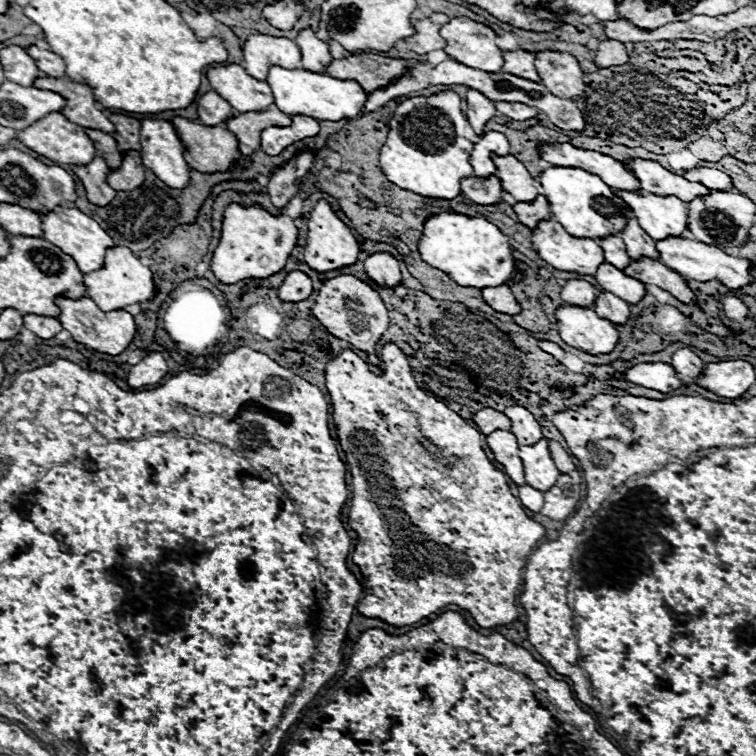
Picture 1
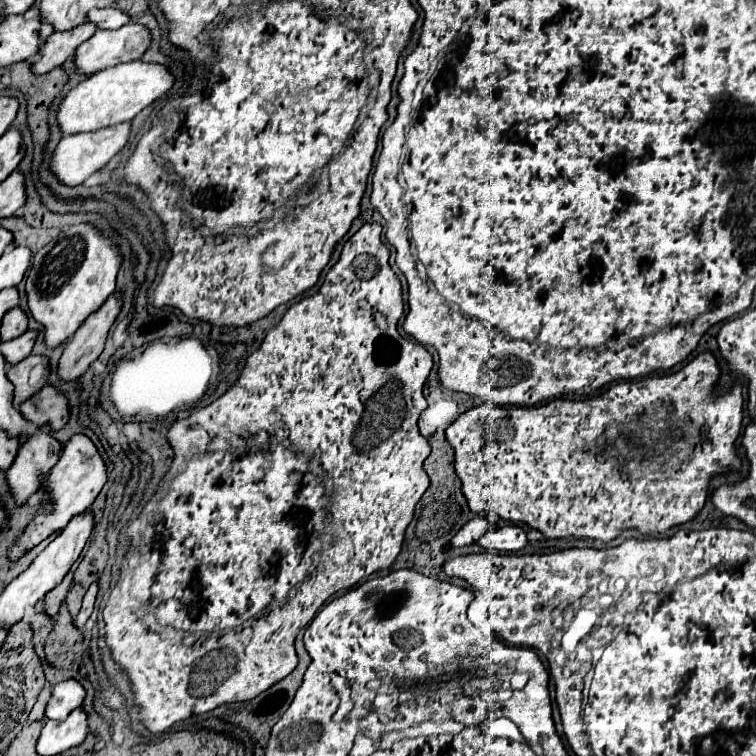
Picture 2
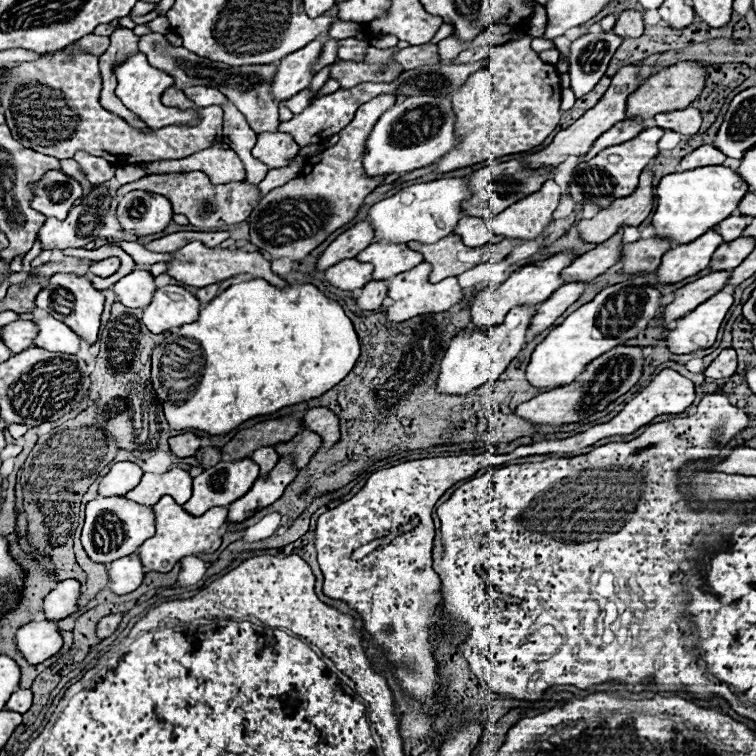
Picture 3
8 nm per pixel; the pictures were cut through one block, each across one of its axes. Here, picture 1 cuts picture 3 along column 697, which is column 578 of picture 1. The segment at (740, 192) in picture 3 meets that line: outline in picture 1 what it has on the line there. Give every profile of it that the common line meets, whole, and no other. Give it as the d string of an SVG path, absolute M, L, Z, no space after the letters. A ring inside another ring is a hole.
M552 166L540 174L540 182L546 190L554 220L558 220L572 236L594 240L618 236L618 232L622 232L622 228L626 228L628 220L634 216L630 206L620 196L616 196L608 184L604 184L596 174L590 174L586 170Z

